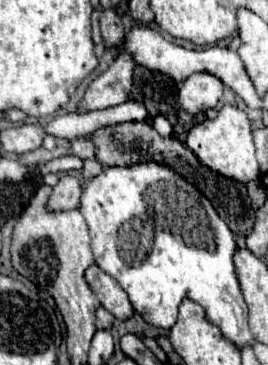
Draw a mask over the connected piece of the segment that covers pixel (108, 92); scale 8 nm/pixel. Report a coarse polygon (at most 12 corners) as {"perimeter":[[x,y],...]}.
{"perimeter":[[130,53],[90,83],[80,111],[120,105],[130,95]]}

